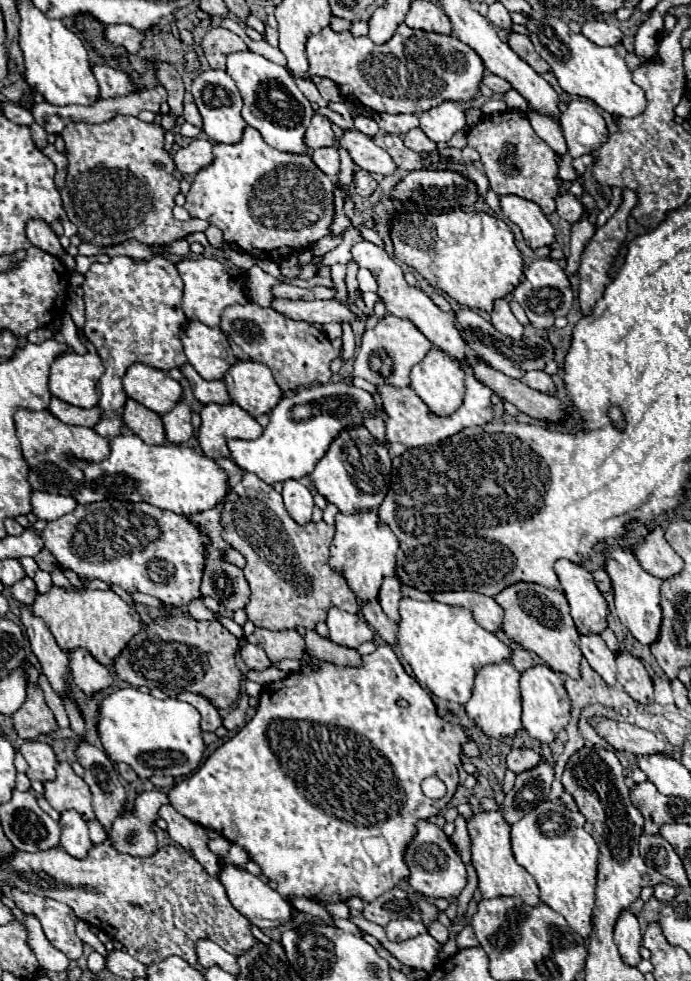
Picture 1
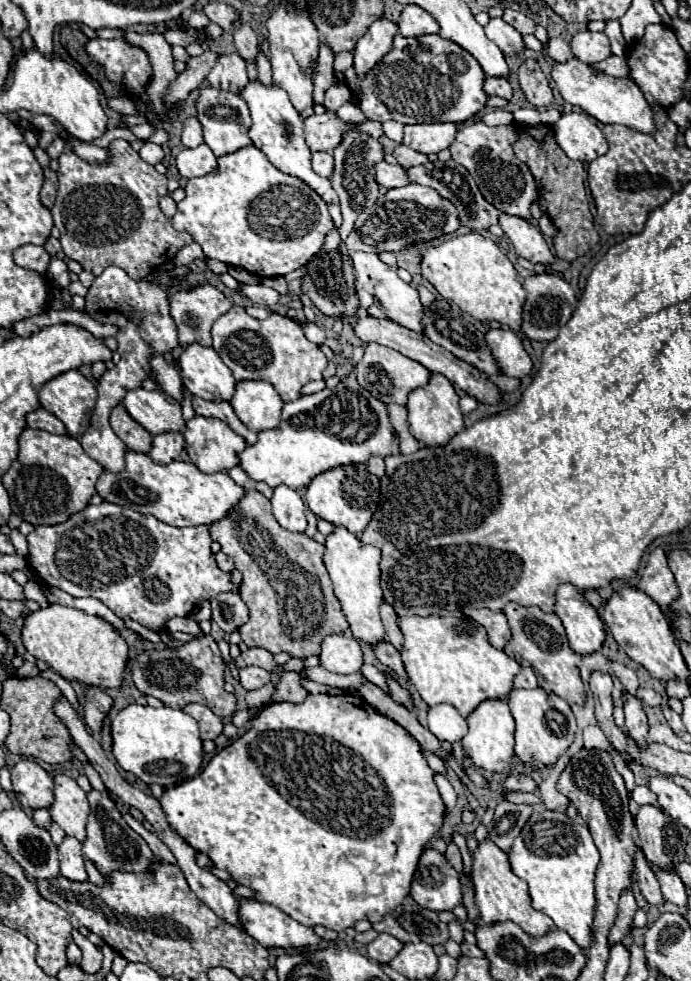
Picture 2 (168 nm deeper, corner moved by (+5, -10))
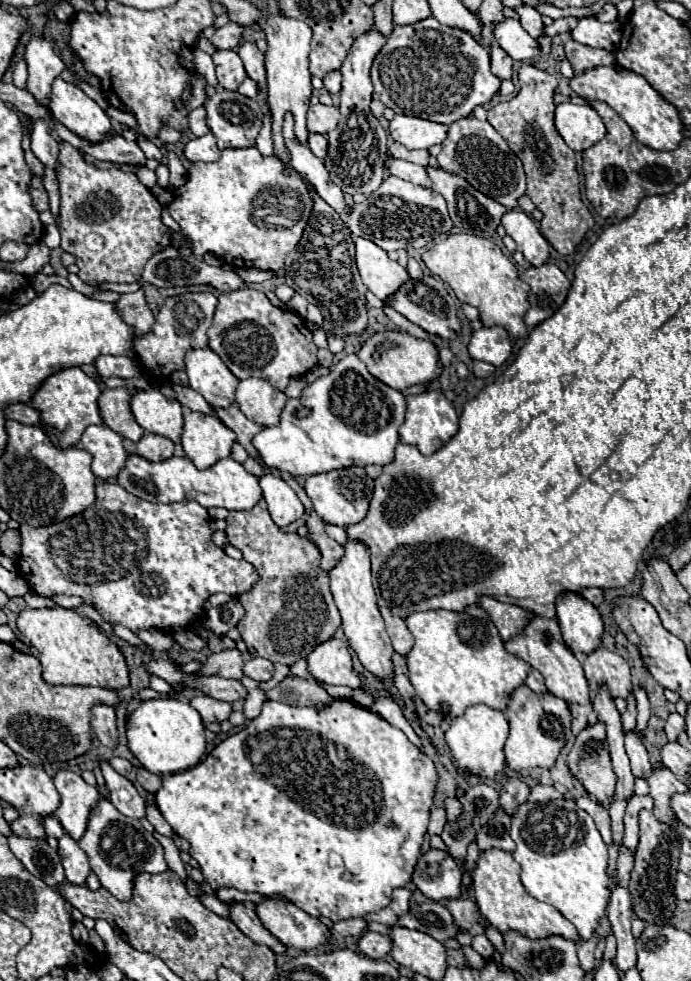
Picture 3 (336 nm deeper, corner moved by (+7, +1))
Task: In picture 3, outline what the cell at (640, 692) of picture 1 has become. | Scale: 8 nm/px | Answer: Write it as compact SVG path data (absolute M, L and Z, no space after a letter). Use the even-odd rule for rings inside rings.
M635 729L625 733L625 749L631 759L631 769L635 777L649 777L651 775L651 763L649 763L649 753L643 745L643 737L635 735Z

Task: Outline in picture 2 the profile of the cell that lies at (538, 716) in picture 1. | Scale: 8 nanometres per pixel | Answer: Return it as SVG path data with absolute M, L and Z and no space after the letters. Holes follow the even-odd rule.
M513 688L509 694L509 708L515 718L515 756L519 758L519 762L533 770L553 766L567 752L577 732L575 716L569 704L559 696L549 696L543 688Z

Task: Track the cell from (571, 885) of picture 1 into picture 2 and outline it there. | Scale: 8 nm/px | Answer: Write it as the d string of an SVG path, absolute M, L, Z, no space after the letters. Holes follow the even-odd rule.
M535 808L519 838L513 842L509 862L513 872L529 884L535 910L547 914L559 930L565 930L577 946L589 948L595 916L595 870L599 852L587 826L567 814Z

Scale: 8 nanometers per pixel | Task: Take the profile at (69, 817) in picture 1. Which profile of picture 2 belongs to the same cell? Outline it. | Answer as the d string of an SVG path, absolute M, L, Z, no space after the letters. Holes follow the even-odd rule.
M65 838L59 846L59 860L61 860L61 874L73 882L85 882L87 872L81 856L81 842L77 838Z

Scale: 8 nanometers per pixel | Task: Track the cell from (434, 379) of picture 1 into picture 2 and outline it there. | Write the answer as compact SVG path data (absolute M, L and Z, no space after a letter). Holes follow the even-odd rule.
M433 374L425 388L417 388L409 394L407 410L409 410L409 432L429 448L449 444L449 440L463 430L463 414L459 410L459 396L455 394L451 382L441 374Z

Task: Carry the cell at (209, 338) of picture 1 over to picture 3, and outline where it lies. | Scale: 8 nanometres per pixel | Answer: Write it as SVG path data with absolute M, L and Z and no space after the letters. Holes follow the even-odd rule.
M209 347L187 351L185 373L191 387L201 393L209 405L229 407L235 403L235 387L239 379Z

